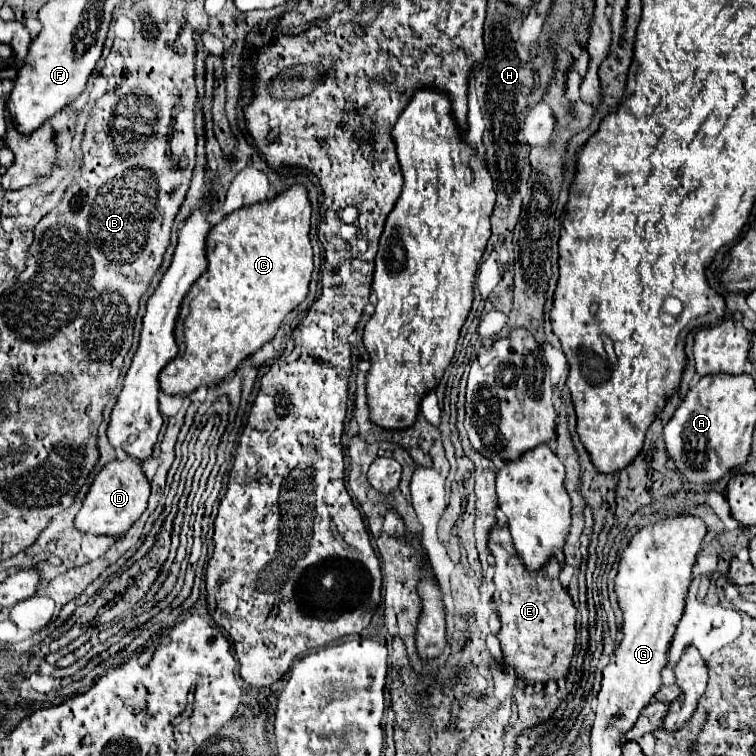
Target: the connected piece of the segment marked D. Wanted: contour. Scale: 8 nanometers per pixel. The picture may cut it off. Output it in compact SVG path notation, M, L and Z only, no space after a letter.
M129 458L109 462L93 480L89 494L83 500L79 514L75 516L75 528L87 534L105 534L105 536L119 536L127 532L133 522L145 512L147 498L151 486L141 472L141 464Z

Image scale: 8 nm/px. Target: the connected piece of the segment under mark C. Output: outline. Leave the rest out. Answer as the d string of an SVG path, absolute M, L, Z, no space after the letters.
M291 186L271 202L257 202L249 208L241 208L225 216L207 236L207 270L185 294L185 308L189 308L181 336L183 350L171 360L159 374L161 392L169 396L195 392L199 386L215 386L231 376L239 364L249 358L263 344L271 342L279 330L283 318L299 306L307 292L313 272L313 250L309 242L309 218L311 204L305 186Z

